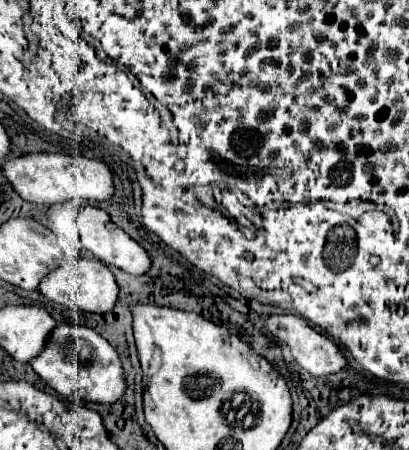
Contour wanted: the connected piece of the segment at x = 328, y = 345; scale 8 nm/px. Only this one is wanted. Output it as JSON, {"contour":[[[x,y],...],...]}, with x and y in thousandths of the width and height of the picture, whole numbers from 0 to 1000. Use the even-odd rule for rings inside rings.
{"contour":[[[692,698],[692,702],[658,702],[653,707],[653,729],[667,747],[677,747],[687,760],[697,760],[711,782],[716,796],[731,804],[736,818],[746,818],[760,831],[819,831],[834,818],[848,813],[848,796],[839,791],[839,782],[829,778],[829,769],[795,742],[780,742],[775,733],[765,733],[746,707],[721,702],[721,698]]]}

